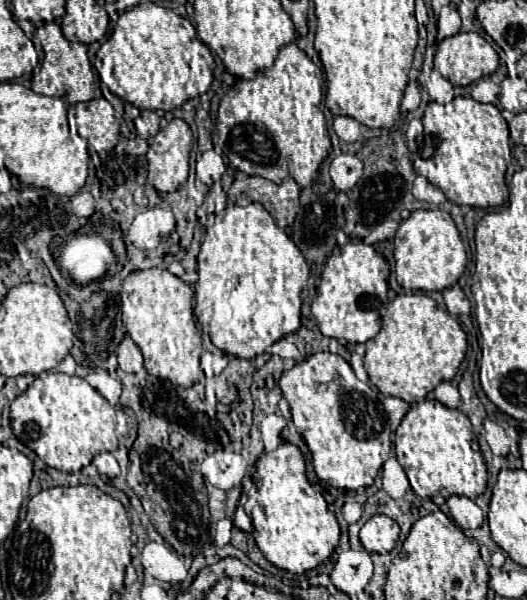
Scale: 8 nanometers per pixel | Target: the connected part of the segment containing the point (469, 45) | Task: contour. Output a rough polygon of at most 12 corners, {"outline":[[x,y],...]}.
{"outline":[[477,33],[443,39],[435,69],[469,85],[499,67],[497,51]]}

